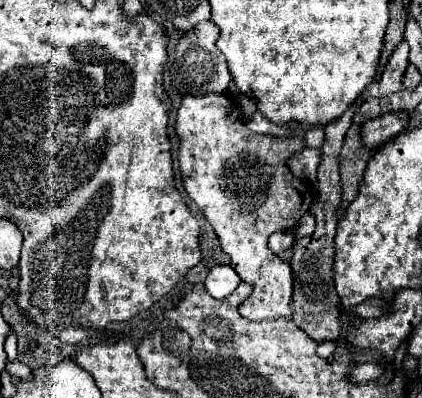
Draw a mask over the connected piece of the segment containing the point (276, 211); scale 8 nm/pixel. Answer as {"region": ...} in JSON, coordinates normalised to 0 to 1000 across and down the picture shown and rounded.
{"region":[[[505,231],[486,241],[434,241],[415,291],[434,472],[514,583],[524,623],[547,643],[547,668],[557,673],[557,683],[571,693],[576,709],[590,709],[600,719],[595,744],[566,769],[566,789],[600,809],[666,794],[685,799],[694,789],[694,678],[680,658],[666,658],[661,643],[647,643],[647,633],[633,623],[633,598],[656,578],[699,573],[709,548],[732,528],[742,508],[737,477],[713,452],[704,452],[675,412],[680,397],[694,392],[694,382],[718,377],[718,322],[704,307],[690,307],[690,322],[699,322],[704,332],[690,347],[604,337],[576,312],[571,276],[562,271],[562,261],[538,236]]]}

